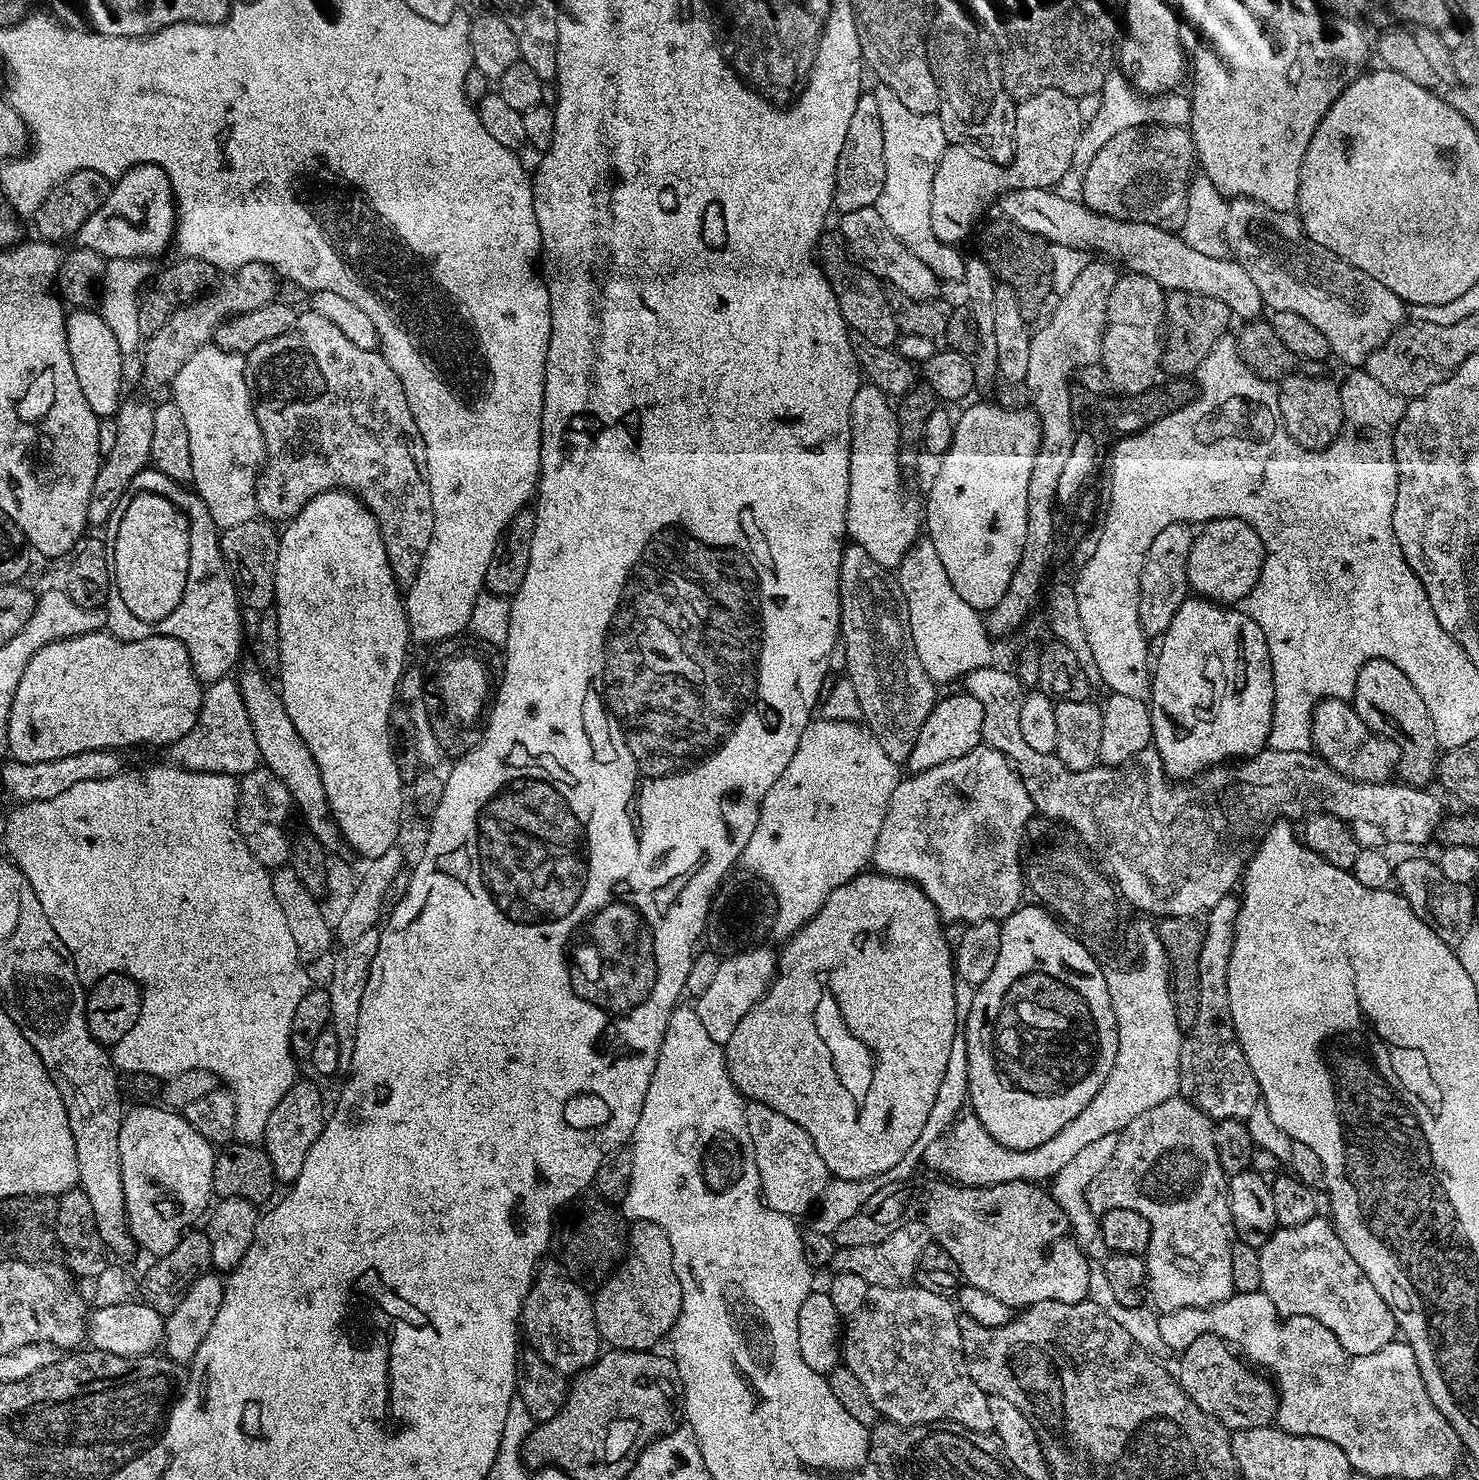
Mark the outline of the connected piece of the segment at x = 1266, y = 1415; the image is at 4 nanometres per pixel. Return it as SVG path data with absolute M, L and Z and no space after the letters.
M1202 1334L1202 1338L1194 1338L1190 1346L1182 1349L1179 1356L1178 1383L1184 1393L1192 1399L1194 1406L1198 1406L1198 1410L1206 1410L1206 1414L1210 1414L1229 1430L1266 1428L1275 1421L1278 1411L1277 1385L1267 1375L1249 1367L1233 1351L1227 1340Z

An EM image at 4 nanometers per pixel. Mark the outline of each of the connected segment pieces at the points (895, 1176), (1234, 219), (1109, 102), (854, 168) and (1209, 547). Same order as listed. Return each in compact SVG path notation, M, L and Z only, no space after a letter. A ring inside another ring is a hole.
M958 1034L954 1038L954 1046L950 1050L950 1062L946 1062L946 1078L942 1078L942 1086L938 1086L938 1098L934 1098L934 1106L930 1109L930 1118L924 1127L924 1135L918 1138L918 1142L914 1142L914 1146L910 1146L910 1150L906 1150L906 1158L902 1158L902 1162L896 1163L881 1176L871 1176L865 1180L844 1180L844 1196L861 1196L866 1201L870 1198L870 1194L874 1194L882 1186L890 1186L903 1180L911 1181L916 1167L921 1167L929 1138L947 1132L965 1111L968 1103L968 1059L966 1058L964 1037Z
M1233 199L1229 203L1226 218L1226 242L1235 259L1248 271L1250 278L1254 278L1254 286L1258 286L1265 305L1272 312L1293 312L1308 319L1325 336L1329 353L1344 364L1367 365L1370 354L1381 348L1405 323L1406 305L1398 298L1398 294L1394 294L1394 290L1386 290L1382 282L1370 278L1370 274L1326 250L1326 246L1308 239L1304 235L1299 215L1279 212L1270 206L1262 206L1262 202Z
M1113 74L1106 78L1104 87L1098 93L1098 101L1100 100L1100 109L1096 112L1096 117L1089 119L1085 123L1078 146L1074 150L1074 162L1072 163L1073 171L1068 172L1061 178L1058 185L1058 194L1067 200L1080 200L1082 190L1082 182L1084 181L1084 173L1090 166L1090 162L1094 162L1094 154L1098 154L1098 150L1102 150L1102 146L1106 146L1106 142L1110 142L1110 138L1114 138L1114 134L1118 134L1127 128L1138 128L1149 123L1148 120L1156 112L1155 99L1149 98L1136 91L1131 84L1128 83L1128 77L1123 74Z
M861 91L858 106L854 106L854 115L850 117L850 130L846 130L846 142L842 142L842 154L838 154L836 193L832 196L837 213L862 210L875 205L886 179L884 150L882 117L878 114L878 102L871 91Z
M1218 518L1199 525L1188 555L1188 586L1197 597L1225 606L1247 601L1264 569L1264 543L1246 522Z

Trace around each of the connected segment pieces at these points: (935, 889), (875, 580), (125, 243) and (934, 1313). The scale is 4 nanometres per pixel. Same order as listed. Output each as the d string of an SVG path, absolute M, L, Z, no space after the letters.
M981 746L970 750L970 754L962 754L962 758L954 758L954 762L942 762L942 766L934 766L930 770L917 772L907 778L909 780L901 779L897 783L894 794L890 798L890 806L886 810L882 830L878 834L878 842L872 851L871 867L887 876L901 876L904 880L914 882L923 890L926 898L930 898L930 902L934 902L941 921L964 920L965 925L977 924L983 920L1003 922L1011 912L1021 907L1020 895L1025 895L1026 892L1022 871L1022 851L1026 840L1026 831L1034 814L1034 805L1030 794L1012 762L998 750Z
M849 543L842 554L840 567L840 635L839 643L846 650L846 679L858 693L858 706L863 723L878 738L882 750L897 766L903 765L914 750L914 742L922 730L922 722L938 699L937 685L926 674L914 650L914 638L910 630L908 603L900 589L899 579L889 569L882 567L862 546Z
M139 164L111 185L106 202L102 202L102 206L98 206L98 210L94 210L94 214L90 214L86 222L82 222L74 240L79 247L94 248L99 256L105 258L139 260L162 255L167 250L168 243L173 243L177 228L176 197L172 195L170 178L156 164Z
M878 1286L877 1288L869 1287L866 1294L866 1302L862 1306L862 1310L858 1310L858 1314L854 1314L847 1321L846 1327L842 1332L842 1364L854 1374L854 1378L858 1378L858 1382L862 1382L862 1390L866 1390L866 1394L870 1398L870 1402L874 1402L877 1413L885 1421L894 1424L926 1424L929 1426L940 1426L947 1422L952 1426L968 1428L972 1432L982 1432L985 1434L992 1432L992 1419L990 1418L990 1402L988 1401L988 1393L974 1382L974 1378L970 1378L968 1366L964 1362L962 1354L962 1334L958 1330L958 1308L955 1303L951 1304L948 1296L939 1296L936 1292L931 1292L925 1288L909 1286L897 1286L895 1288L887 1288L886 1286Z

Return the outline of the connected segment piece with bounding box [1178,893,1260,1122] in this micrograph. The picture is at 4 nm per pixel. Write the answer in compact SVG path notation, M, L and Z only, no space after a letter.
M1228 893L1214 904L1215 911L1204 918L1206 928L1202 930L1203 944L1199 950L1199 1002L1197 1026L1190 1030L1187 1045L1183 1052L1182 1082L1179 1095L1191 1101L1196 1108L1206 1112L1213 1121L1248 1119L1254 1106L1260 1101L1260 1087L1249 1063L1246 1062L1241 1044L1237 1042L1235 1030L1228 1017L1229 987L1226 986L1226 974L1229 972L1230 950L1233 949L1233 938L1236 932L1236 916L1239 912L1239 899Z

